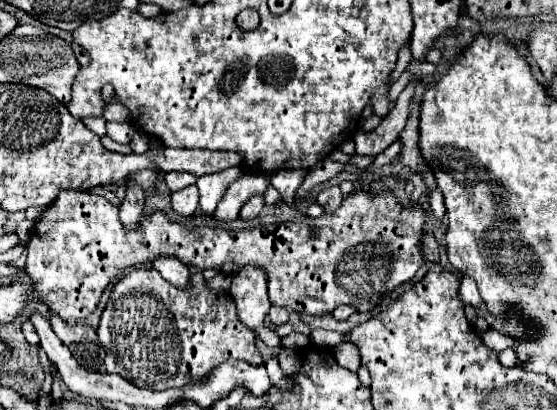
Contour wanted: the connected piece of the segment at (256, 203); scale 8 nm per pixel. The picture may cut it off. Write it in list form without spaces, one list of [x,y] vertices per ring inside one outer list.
[[[254,196],[252,200],[248,200],[248,202],[242,206],[242,210],[240,210],[240,220],[254,220],[254,218],[258,218],[262,206],[264,206],[264,198],[262,198],[262,196]]]

